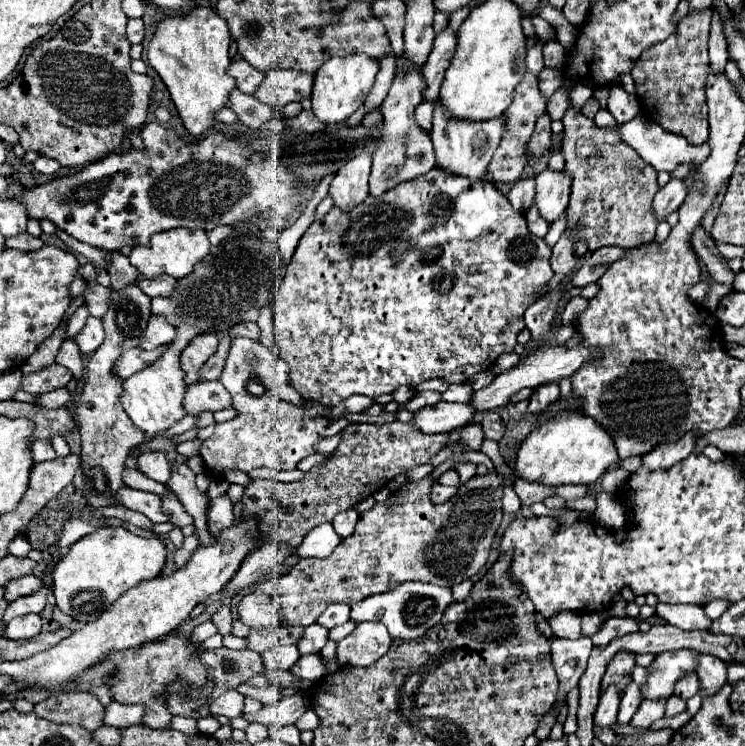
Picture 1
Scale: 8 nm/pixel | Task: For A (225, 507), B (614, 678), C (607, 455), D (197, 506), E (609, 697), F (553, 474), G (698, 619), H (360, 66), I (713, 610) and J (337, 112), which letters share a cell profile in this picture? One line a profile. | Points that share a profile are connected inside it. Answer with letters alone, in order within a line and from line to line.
A
B
C F
D
E
G
H J
I

